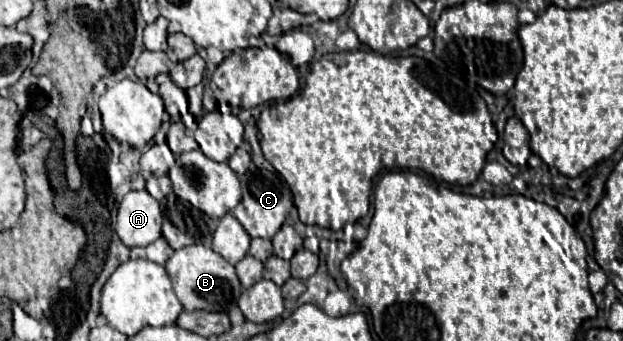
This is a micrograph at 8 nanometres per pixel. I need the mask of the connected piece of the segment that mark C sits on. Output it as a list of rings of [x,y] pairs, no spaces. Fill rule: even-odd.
[[[256,169],[240,175],[240,185],[242,185],[242,205],[248,215],[242,227],[248,231],[250,237],[272,239],[292,209],[292,193],[286,181],[278,173],[272,173],[268,169]]]

